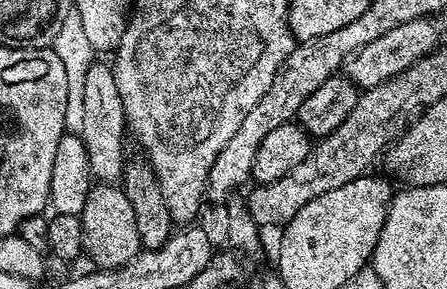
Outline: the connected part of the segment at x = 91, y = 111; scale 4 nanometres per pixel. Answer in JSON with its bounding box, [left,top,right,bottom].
[78,63,126,183]

